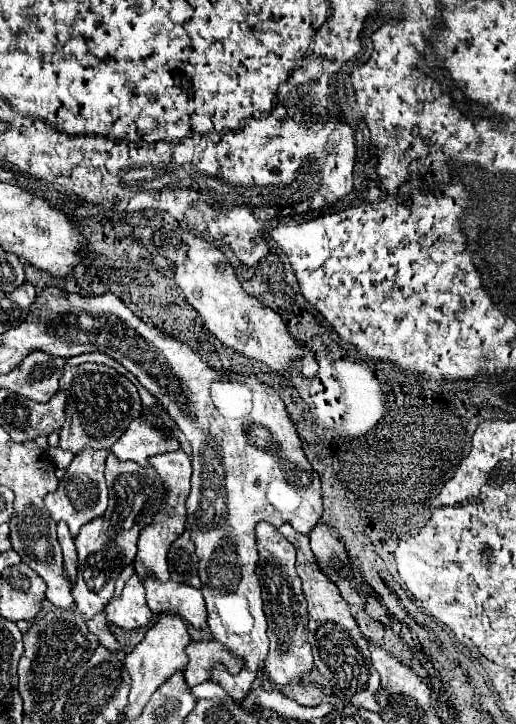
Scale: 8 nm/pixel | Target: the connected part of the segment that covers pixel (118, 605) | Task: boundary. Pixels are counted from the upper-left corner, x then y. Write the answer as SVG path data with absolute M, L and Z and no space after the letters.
M133 574L127 580L121 598L113 598L107 604L107 620L125 630L133 630L133 628L147 626L151 618L153 618L153 612L151 608L147 608L143 582L139 580L137 574Z

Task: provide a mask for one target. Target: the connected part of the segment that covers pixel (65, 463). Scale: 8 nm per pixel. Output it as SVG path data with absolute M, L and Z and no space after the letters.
M47 448L47 454L57 468L69 468L69 464L73 462L73 456L75 456L73 452L65 452L61 448Z

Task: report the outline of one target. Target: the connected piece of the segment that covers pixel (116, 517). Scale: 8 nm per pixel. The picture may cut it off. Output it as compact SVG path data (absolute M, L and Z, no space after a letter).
M113 452L107 456L105 478L109 486L109 508L103 520L93 520L91 524L79 530L75 538L77 554L79 554L79 574L75 580L75 588L71 590L75 598L77 610L85 618L93 618L95 614L103 612L105 604L113 598L113 586L119 572L135 560L137 552L137 538L139 532L151 524L155 512L161 510L163 500L167 498L167 488L159 476L155 476L155 468L139 466L131 460L121 462L115 458Z

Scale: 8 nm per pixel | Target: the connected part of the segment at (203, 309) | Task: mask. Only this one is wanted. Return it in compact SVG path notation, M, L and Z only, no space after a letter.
M175 232L175 238L169 238L167 242L167 248L164 244L159 245L160 253L173 264L177 272L175 278L179 280L179 288L185 292L187 302L201 314L203 324L217 340L253 360L267 364L275 372L287 372L291 368L291 360L301 362L305 376L313 376L317 372L313 354L289 336L279 314L263 306L257 298L249 296L241 288L233 266L217 246L189 232Z

